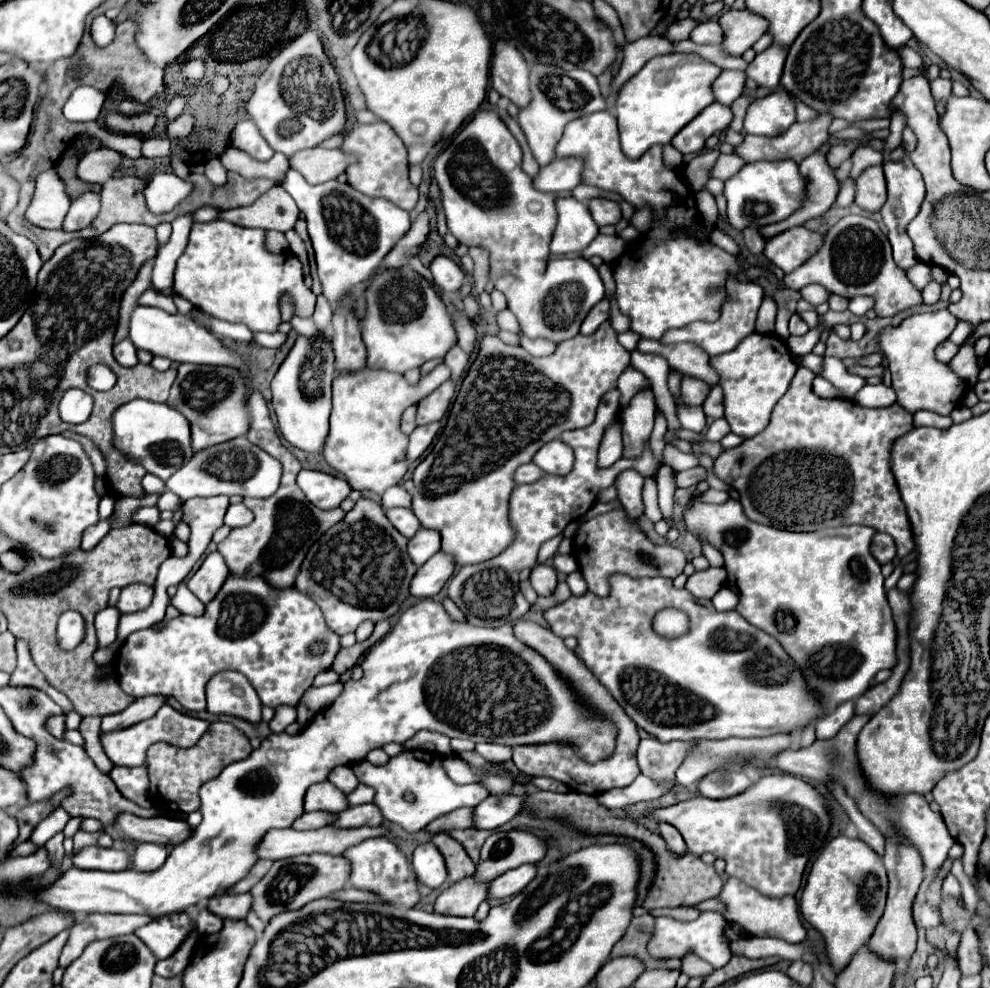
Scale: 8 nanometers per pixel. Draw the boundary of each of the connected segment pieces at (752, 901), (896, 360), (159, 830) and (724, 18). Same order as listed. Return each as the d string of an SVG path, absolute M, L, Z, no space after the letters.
M730 877L730 879L726 879L722 893L718 897L726 903L726 915L724 915L726 921L738 923L748 935L778 937L788 943L802 943L806 937L806 931L804 931L802 923L798 921L798 903L790 895L786 895L784 899L768 899L768 897L760 895L756 889Z
M948 309L926 314L913 314L904 319L898 327L884 327L878 331L878 345L882 349L884 359L888 359L888 367L892 371L892 389L896 391L896 403L906 411L934 411L938 415L950 415L952 409L960 404L966 393L967 383L954 375L946 363L936 361L935 349L945 341L958 323Z
M122 813L118 825L126 837L138 843L160 843L160 845L180 845L192 835L192 827L184 819L170 817L150 817L142 819L136 815Z
M746 9L726 11L720 15L718 23L724 31L722 49L728 55L742 55L766 33L766 21L758 15L752 15Z

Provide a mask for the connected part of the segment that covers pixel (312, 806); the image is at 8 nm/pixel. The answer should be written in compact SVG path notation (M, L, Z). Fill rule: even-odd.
M330 781L316 783L308 787L304 797L304 811L344 811L348 807L346 797Z

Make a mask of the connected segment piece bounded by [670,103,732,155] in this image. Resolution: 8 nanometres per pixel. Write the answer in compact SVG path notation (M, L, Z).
M712 103L700 115L696 115L696 119L692 119L692 123L684 125L682 131L674 135L670 145L674 149L678 149L682 155L700 153L704 149L706 139L710 135L722 133L730 121L732 121L730 107L724 107L720 103Z

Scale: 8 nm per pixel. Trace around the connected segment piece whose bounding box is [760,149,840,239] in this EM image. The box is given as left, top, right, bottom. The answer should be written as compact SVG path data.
M826 149L820 153L812 153L808 155L802 163L800 163L800 173L806 179L806 187L808 187L808 201L804 205L804 209L796 211L794 215L790 215L784 221L772 223L772 225L764 225L760 229L760 233L764 235L764 239L786 231L790 227L802 225L808 219L820 217L822 213L826 213L834 201L836 201L836 193L838 193L838 177L836 171L828 165L826 161Z

